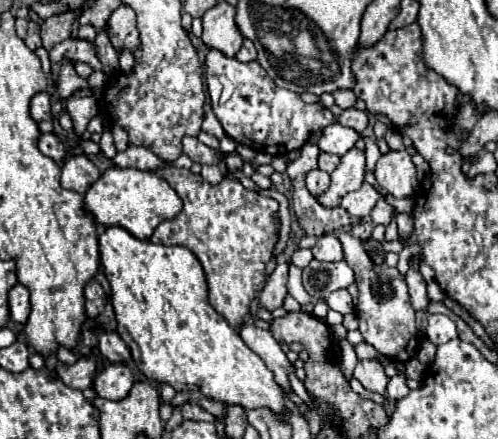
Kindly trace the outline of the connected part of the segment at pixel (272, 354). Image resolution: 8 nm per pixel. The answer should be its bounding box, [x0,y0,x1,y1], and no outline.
[238,320,290,392]

